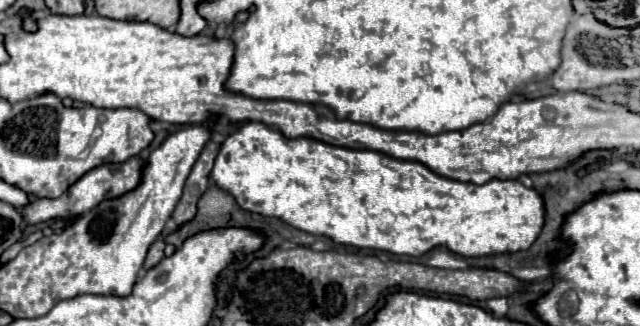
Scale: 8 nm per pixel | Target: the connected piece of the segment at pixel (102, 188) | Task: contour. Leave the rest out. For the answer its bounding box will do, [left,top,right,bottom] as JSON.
[22,158,146,224]

